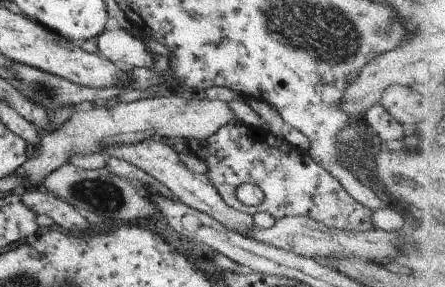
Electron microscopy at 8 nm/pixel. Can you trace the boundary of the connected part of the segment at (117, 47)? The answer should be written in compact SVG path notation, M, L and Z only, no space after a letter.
M124 29L101 31L101 34L96 36L96 47L100 56L121 67L149 69L153 65L153 58L146 46Z

